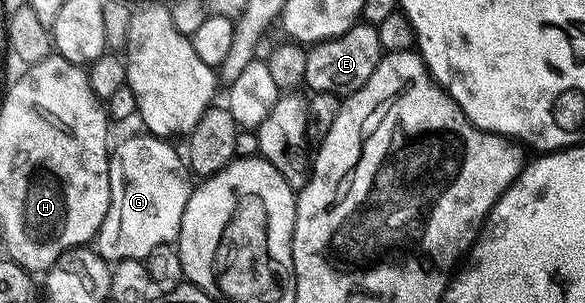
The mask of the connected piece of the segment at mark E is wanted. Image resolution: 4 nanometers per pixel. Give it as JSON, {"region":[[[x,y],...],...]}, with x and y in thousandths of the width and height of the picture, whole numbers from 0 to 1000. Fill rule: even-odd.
{"region":[[[624,73],[603,79],[588,112],[566,132],[550,132],[525,168],[520,218],[521,287],[530,287],[532,307],[559,304],[590,323],[615,297],[615,284],[622,284],[629,257],[636,257],[636,231],[643,231],[655,182],[644,89]]]}

